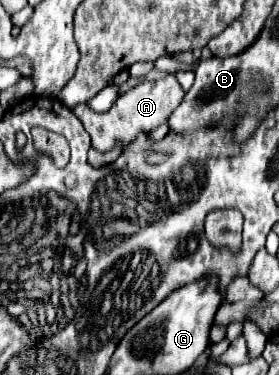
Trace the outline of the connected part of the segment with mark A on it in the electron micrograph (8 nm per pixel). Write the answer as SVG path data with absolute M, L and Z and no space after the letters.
M170 74L166 78L160 78L154 82L142 82L134 88L126 90L124 94L120 94L114 100L112 108L106 112L92 112L86 106L76 106L74 114L84 124L86 132L92 136L92 148L98 152L108 152L114 146L126 148L128 144L132 144L136 140L138 134L150 132L150 130L158 128L160 124L164 124L168 120L168 116L174 112L174 108L182 102L182 96L184 96L182 86Z

